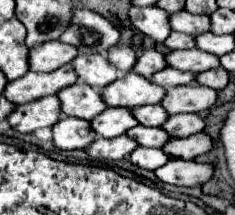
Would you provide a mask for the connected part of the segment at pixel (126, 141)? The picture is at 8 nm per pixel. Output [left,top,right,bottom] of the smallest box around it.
[87,135,137,161]

